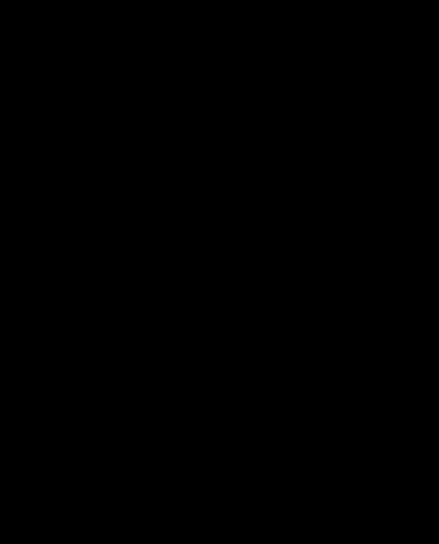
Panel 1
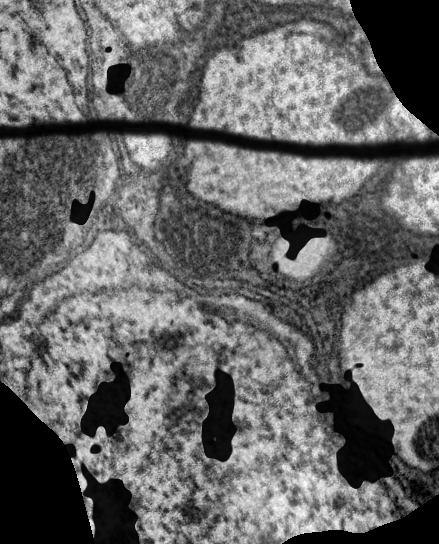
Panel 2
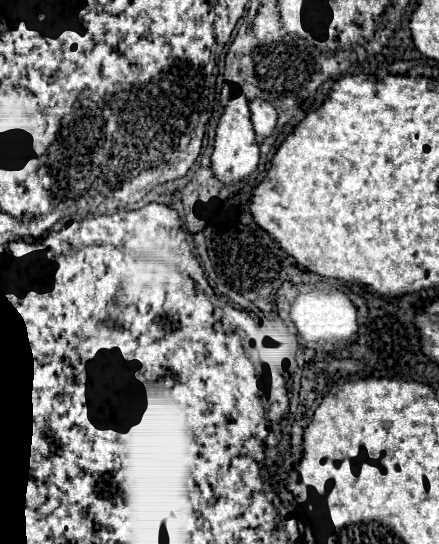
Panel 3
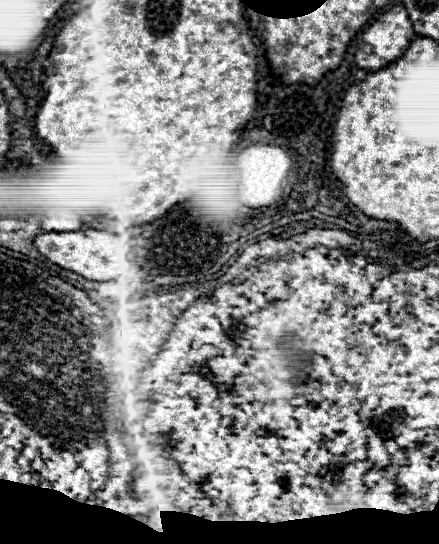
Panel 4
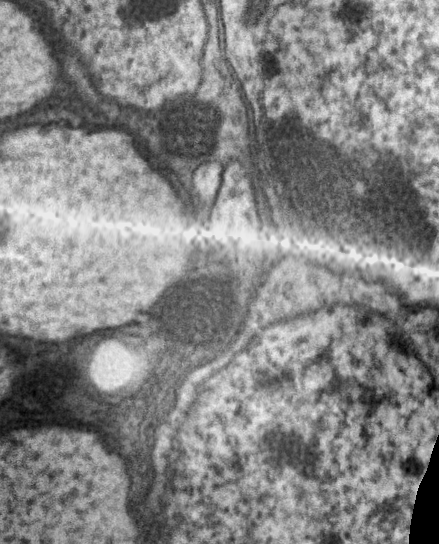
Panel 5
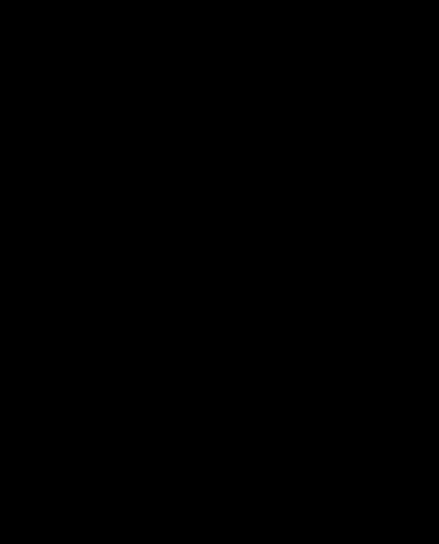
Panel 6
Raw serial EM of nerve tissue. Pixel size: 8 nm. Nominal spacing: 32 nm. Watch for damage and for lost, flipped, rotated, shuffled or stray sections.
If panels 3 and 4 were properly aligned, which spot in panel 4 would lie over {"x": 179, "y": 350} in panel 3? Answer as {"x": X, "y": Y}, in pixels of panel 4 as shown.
{"x": 265, "y": 327}

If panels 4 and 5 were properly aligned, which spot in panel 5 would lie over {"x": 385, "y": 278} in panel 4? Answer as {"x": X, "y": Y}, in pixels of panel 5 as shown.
{"x": 188, "y": 512}

